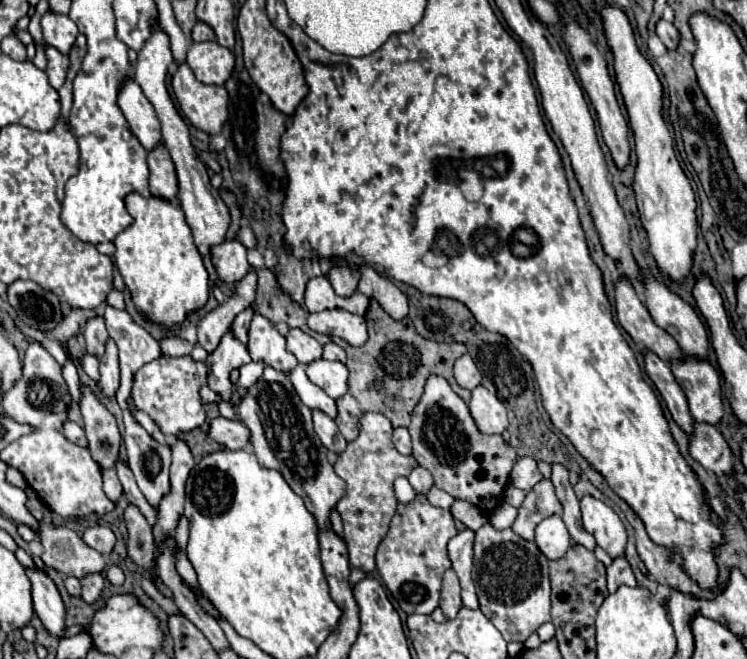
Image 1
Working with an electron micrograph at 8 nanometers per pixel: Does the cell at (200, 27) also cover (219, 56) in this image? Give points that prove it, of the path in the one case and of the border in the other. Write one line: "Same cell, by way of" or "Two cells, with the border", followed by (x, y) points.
Two cells, with the border (191, 41), (216, 41)

